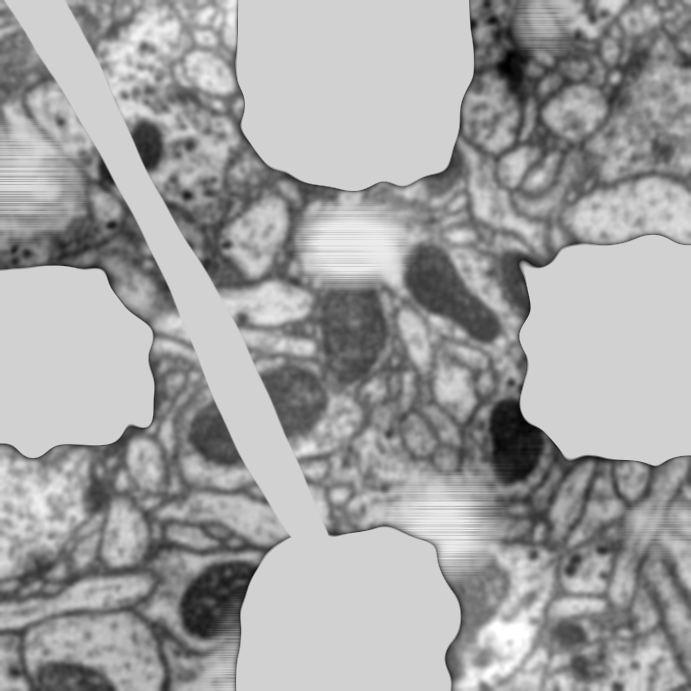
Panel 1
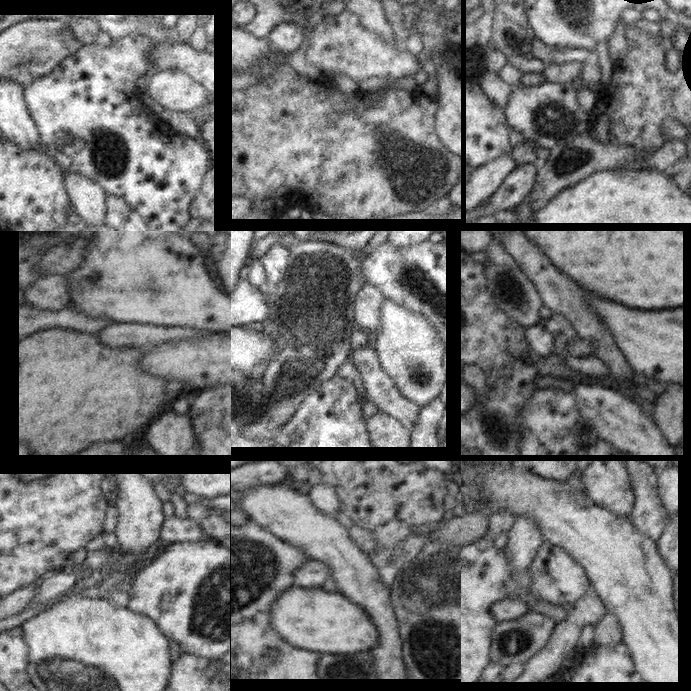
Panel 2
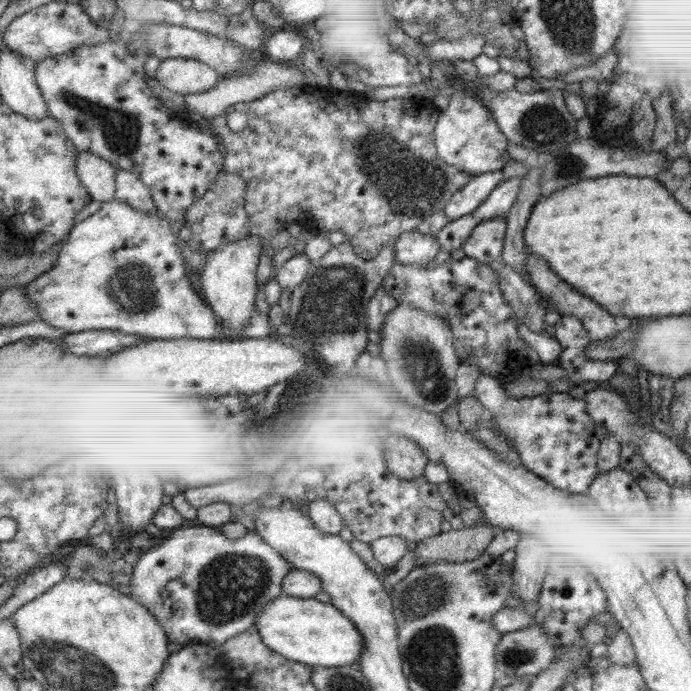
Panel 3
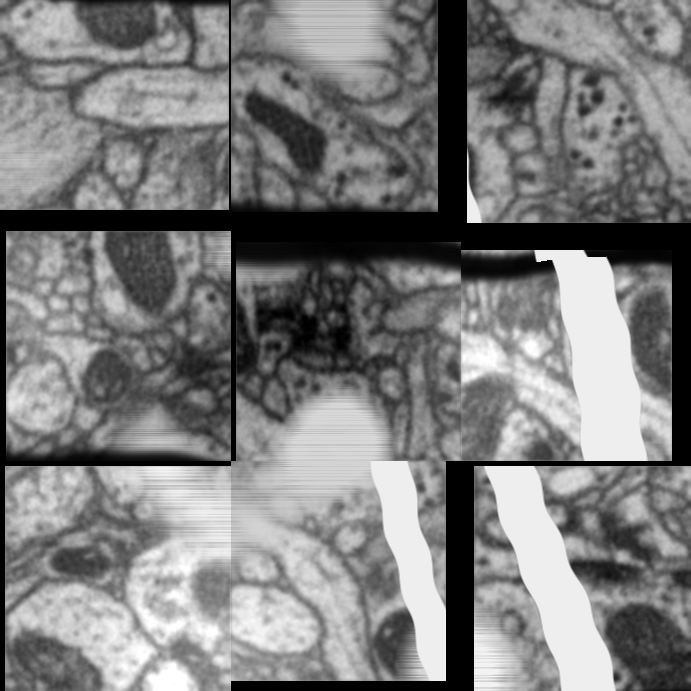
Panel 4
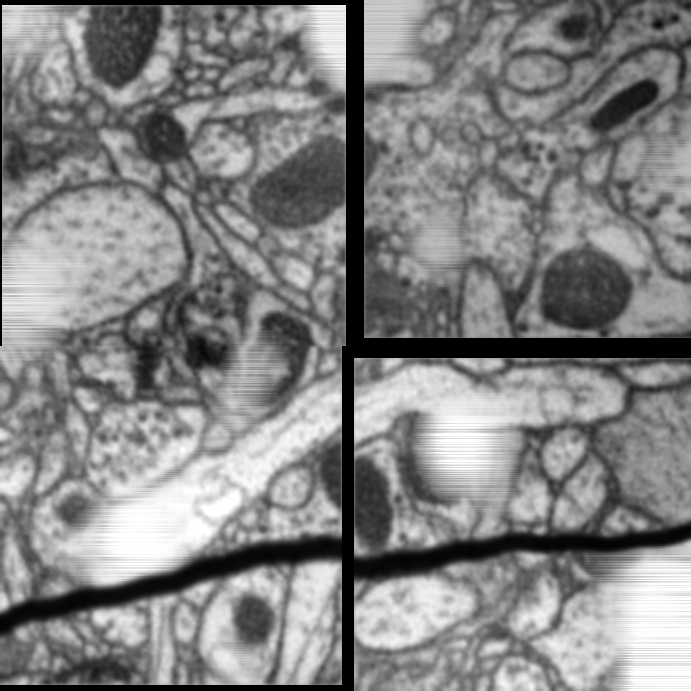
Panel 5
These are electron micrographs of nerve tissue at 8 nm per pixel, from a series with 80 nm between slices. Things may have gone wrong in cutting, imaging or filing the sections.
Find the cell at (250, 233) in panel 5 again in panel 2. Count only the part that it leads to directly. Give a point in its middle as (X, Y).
(485, 179)

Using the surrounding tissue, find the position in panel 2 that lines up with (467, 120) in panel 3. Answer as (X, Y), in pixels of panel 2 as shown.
(472, 112)

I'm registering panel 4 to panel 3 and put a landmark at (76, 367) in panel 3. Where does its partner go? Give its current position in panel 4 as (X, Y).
(61, 99)

